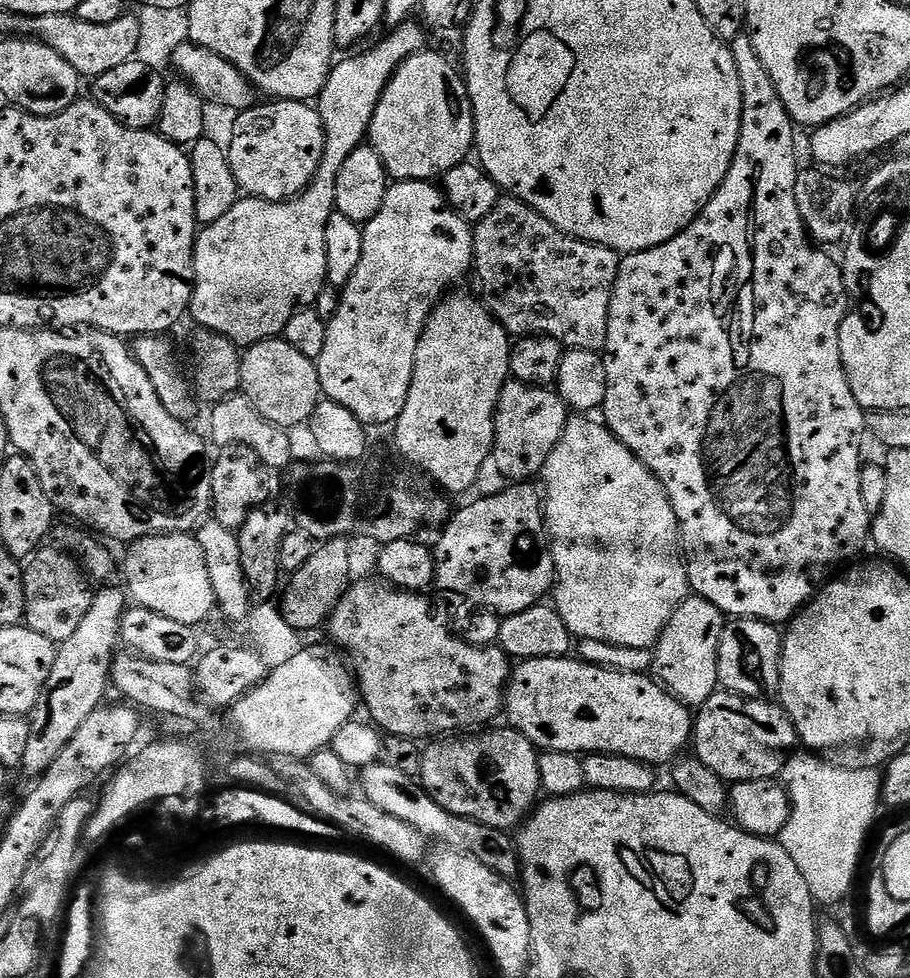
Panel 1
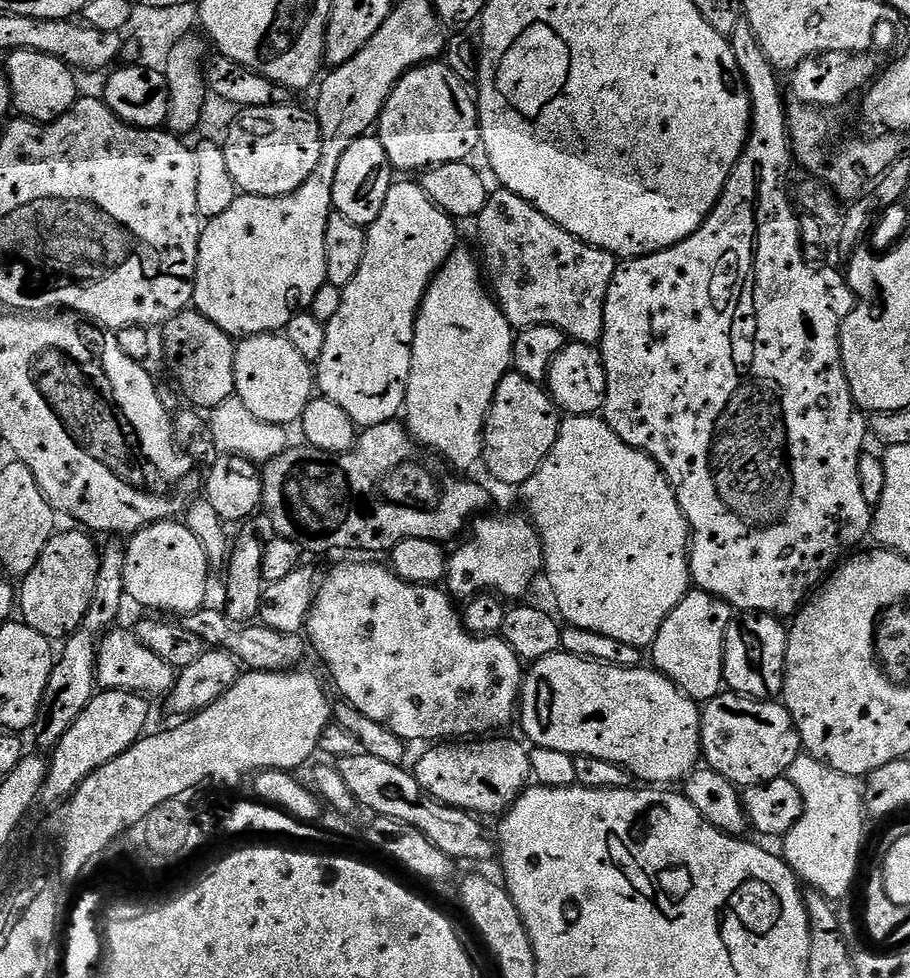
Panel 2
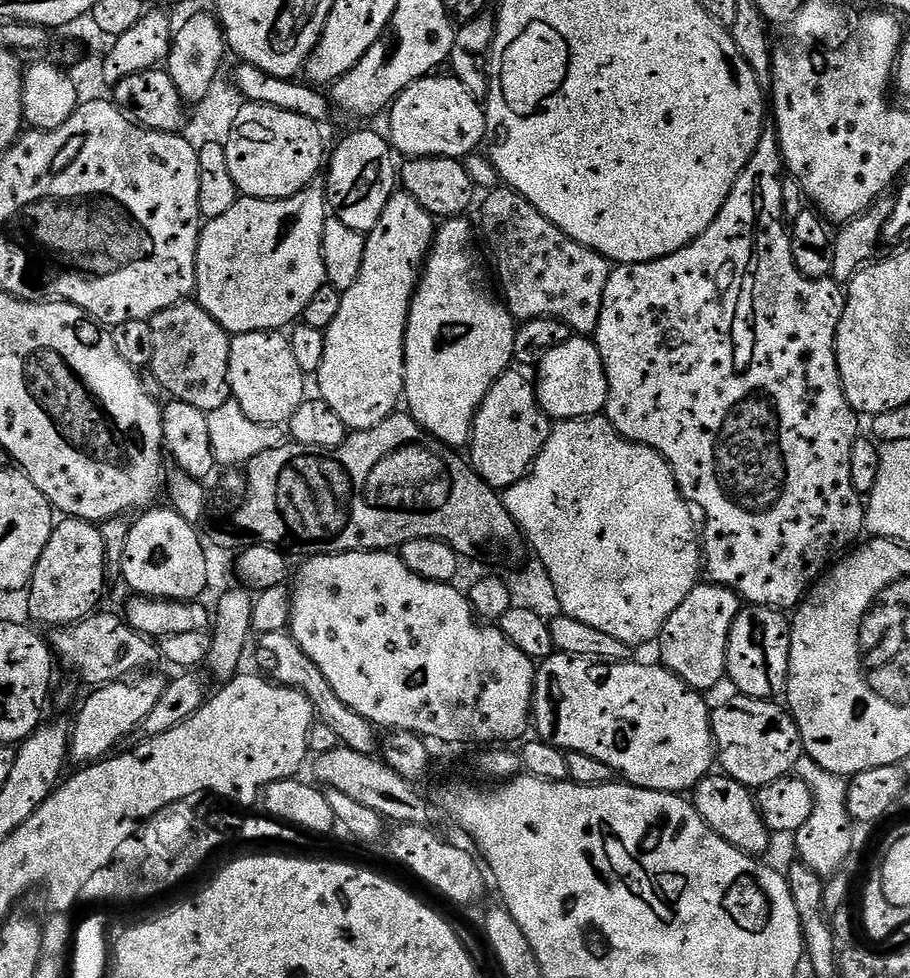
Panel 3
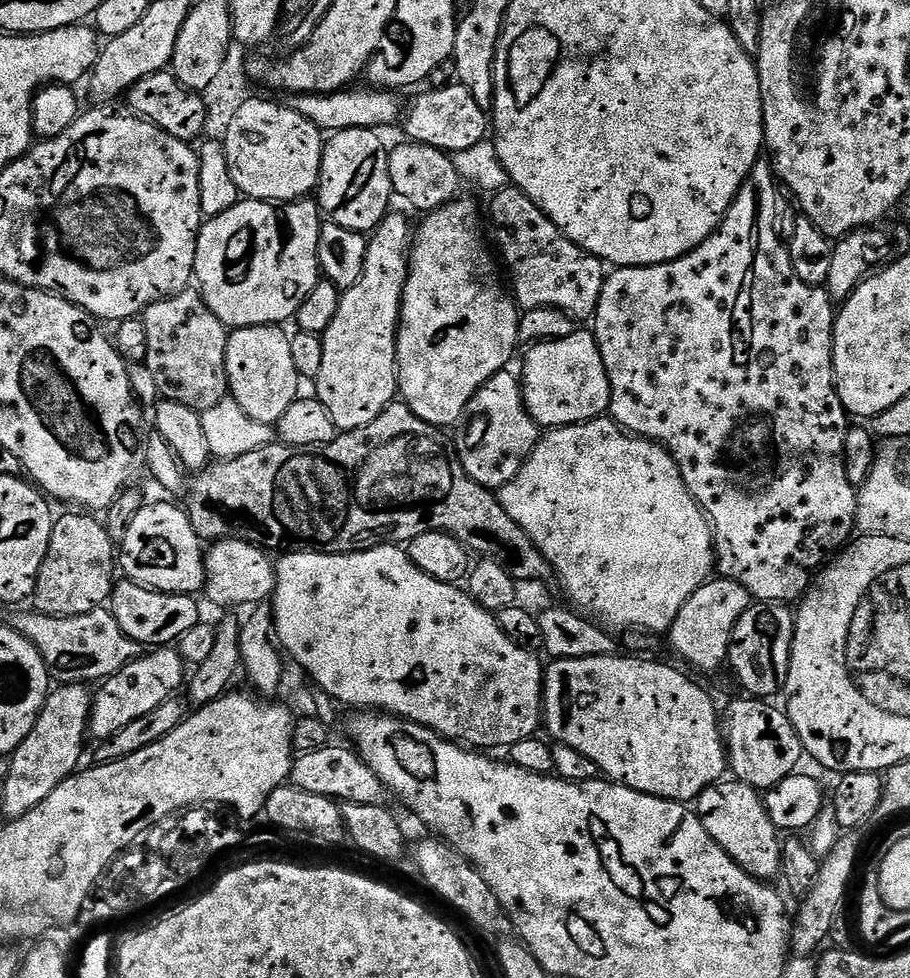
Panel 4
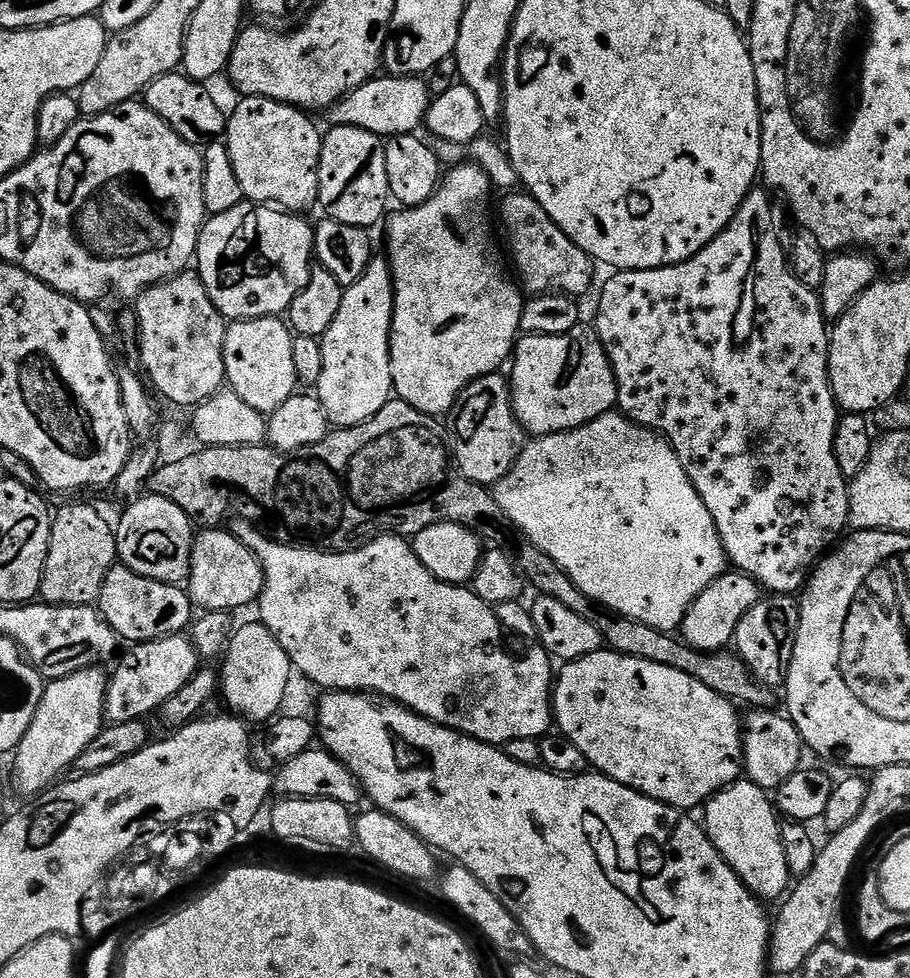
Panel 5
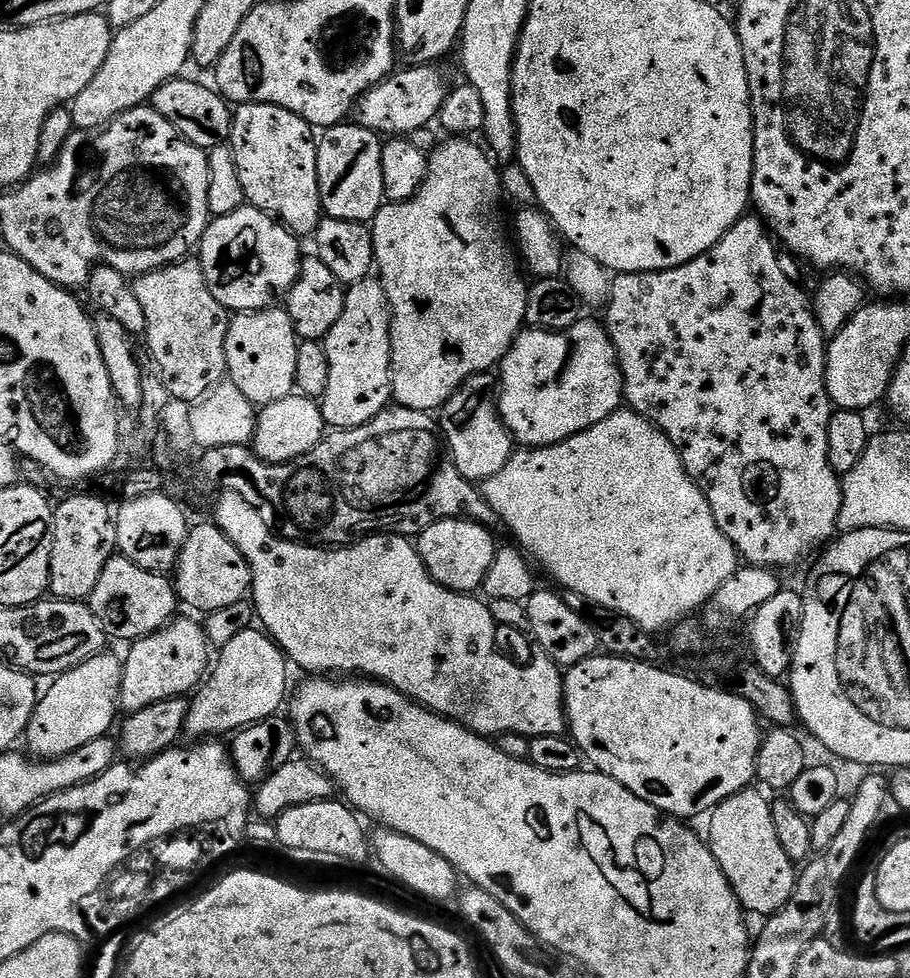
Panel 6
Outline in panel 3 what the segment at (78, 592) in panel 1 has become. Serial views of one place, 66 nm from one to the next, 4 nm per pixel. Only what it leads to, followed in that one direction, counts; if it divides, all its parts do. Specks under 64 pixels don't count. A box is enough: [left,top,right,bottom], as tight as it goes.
[26,520,107,630]

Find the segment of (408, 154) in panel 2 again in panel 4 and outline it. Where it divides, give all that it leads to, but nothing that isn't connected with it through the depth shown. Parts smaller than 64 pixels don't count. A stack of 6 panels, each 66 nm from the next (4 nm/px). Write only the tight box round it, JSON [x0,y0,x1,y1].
[402,82,490,154]

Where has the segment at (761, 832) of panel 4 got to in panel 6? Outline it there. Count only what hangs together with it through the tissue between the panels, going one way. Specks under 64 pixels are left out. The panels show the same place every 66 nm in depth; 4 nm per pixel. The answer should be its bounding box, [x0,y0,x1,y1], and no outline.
[706,786,798,918]

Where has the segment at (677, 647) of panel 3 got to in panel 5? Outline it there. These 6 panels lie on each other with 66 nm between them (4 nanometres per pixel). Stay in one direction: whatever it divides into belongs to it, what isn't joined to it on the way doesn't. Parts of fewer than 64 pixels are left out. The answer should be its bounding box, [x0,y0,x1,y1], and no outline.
[682,570,762,652]

